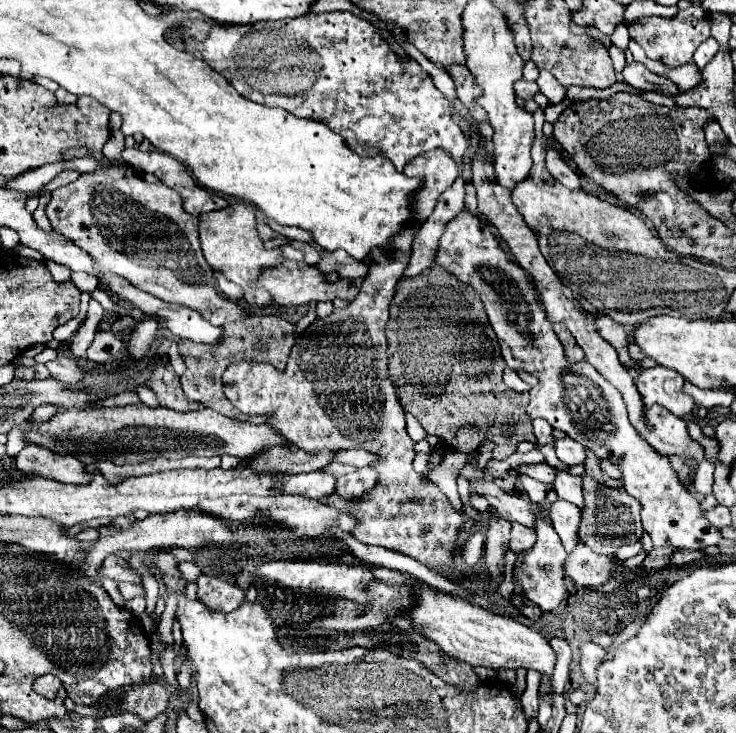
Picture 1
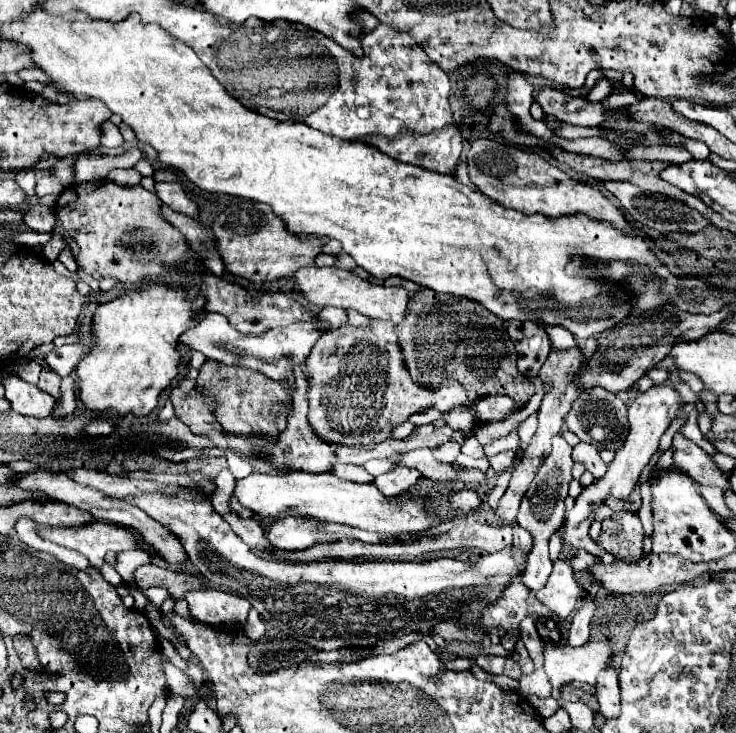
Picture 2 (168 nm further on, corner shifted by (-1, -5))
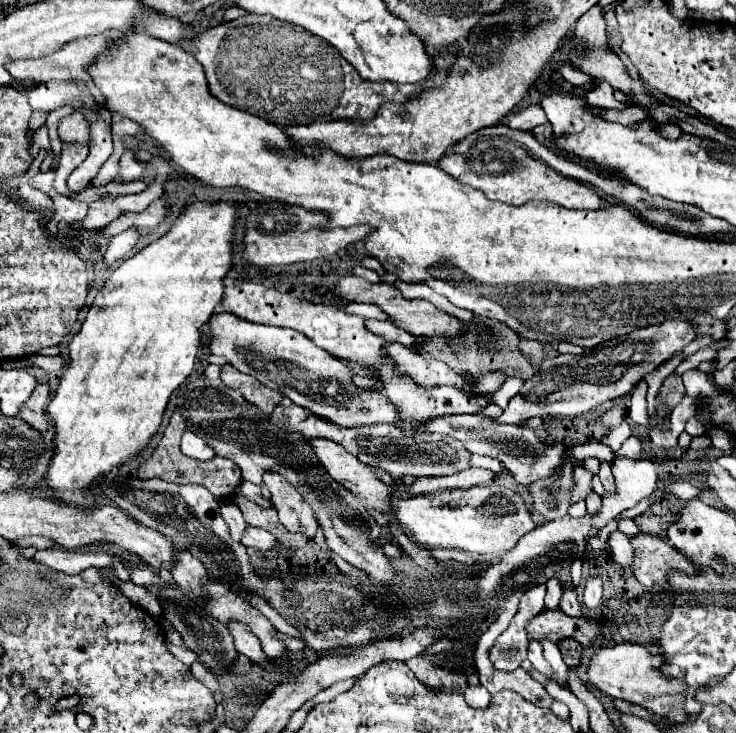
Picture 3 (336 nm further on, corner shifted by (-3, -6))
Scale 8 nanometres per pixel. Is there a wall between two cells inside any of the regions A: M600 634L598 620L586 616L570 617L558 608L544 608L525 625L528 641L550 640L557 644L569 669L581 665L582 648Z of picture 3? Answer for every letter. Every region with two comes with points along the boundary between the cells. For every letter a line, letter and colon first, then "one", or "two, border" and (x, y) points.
A: two, border (555, 642), (563, 637), (573, 637), (583, 645)

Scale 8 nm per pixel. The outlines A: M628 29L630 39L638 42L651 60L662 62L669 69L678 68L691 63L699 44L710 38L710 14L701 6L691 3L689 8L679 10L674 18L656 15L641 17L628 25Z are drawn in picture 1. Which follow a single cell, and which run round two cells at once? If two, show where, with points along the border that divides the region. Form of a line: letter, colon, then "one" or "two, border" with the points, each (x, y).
A: one

